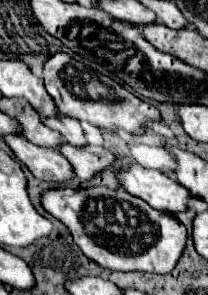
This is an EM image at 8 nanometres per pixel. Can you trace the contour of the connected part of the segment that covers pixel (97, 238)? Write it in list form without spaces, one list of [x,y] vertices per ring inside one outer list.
[[[105,186],[81,190],[49,188],[41,194],[41,206],[69,228],[73,242],[89,260],[107,270],[167,274],[175,268],[187,242],[187,230],[175,216],[151,208],[145,200],[125,190],[111,190]]]

